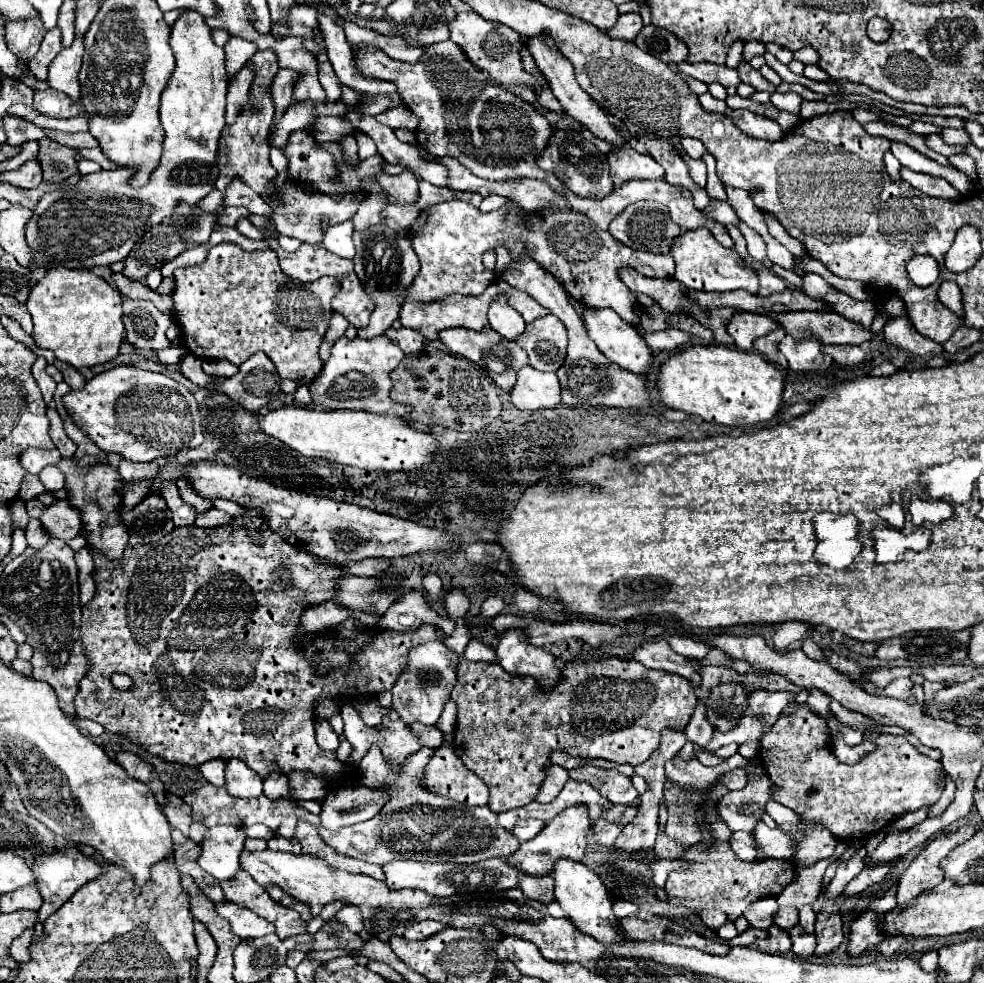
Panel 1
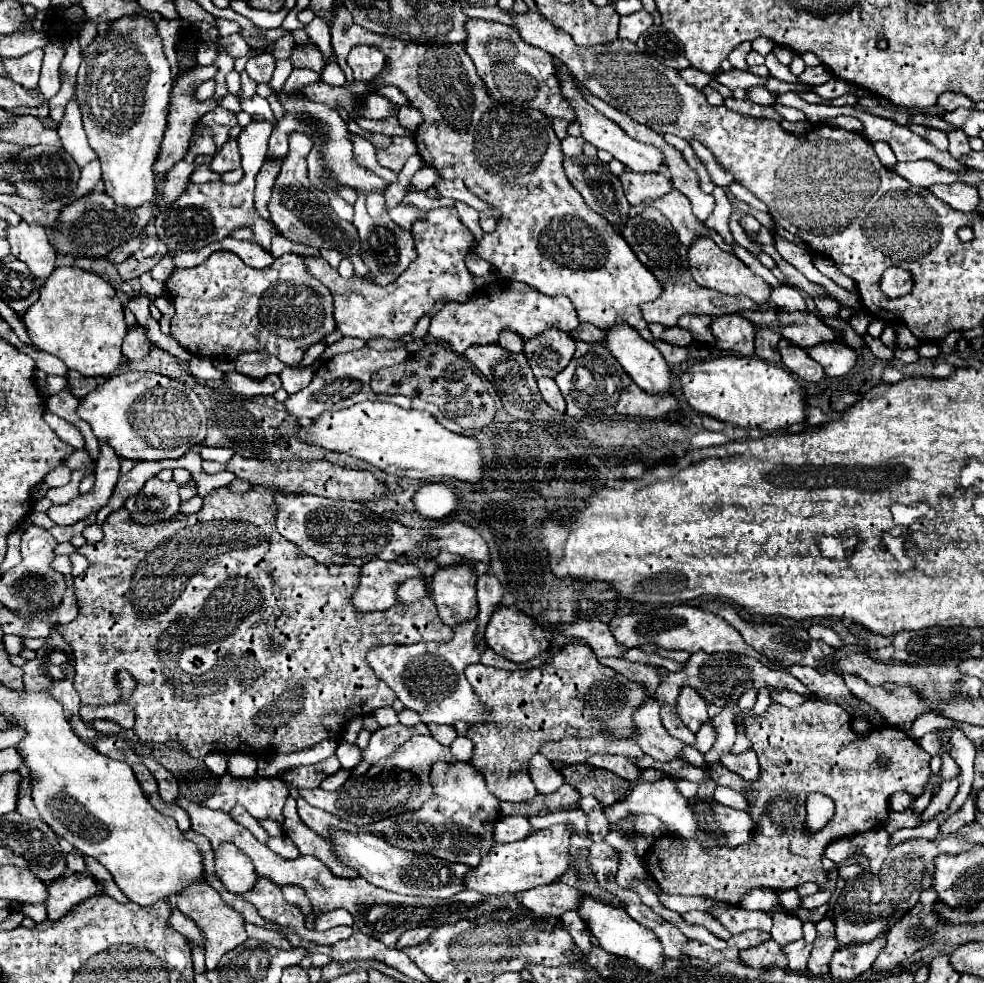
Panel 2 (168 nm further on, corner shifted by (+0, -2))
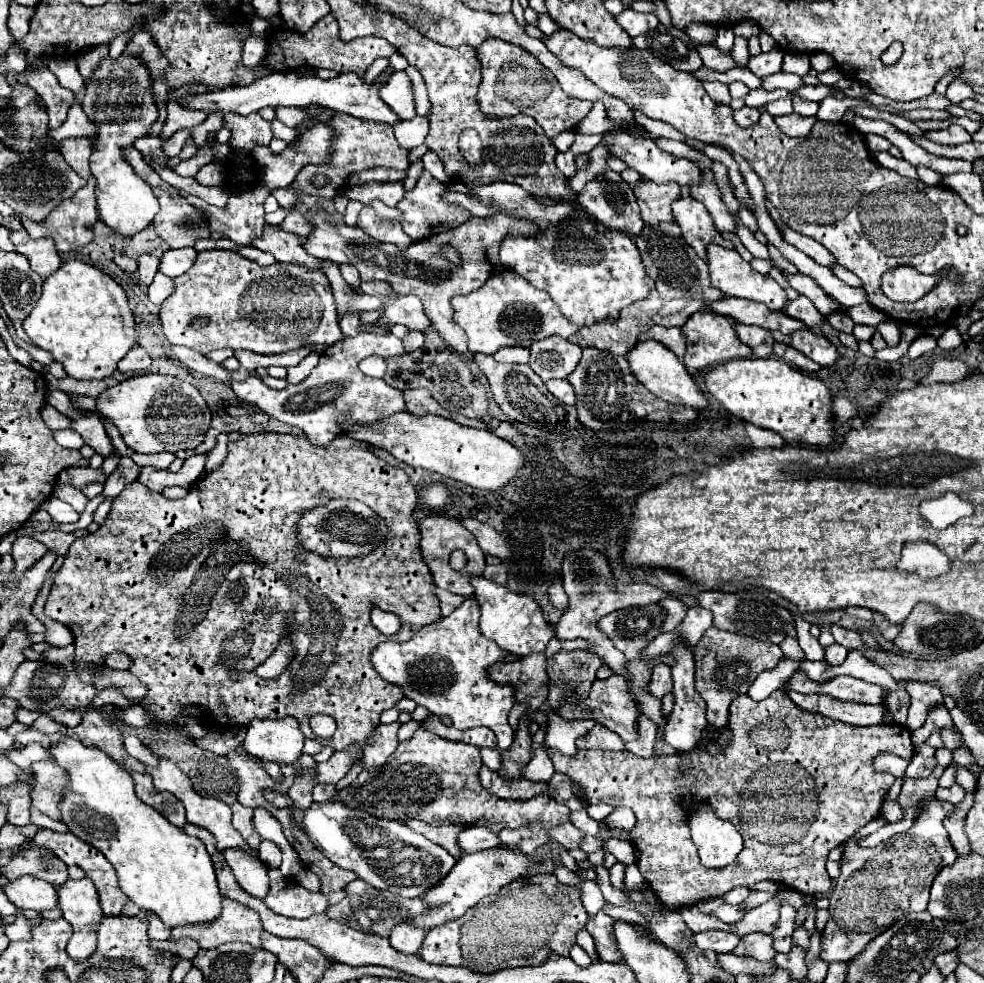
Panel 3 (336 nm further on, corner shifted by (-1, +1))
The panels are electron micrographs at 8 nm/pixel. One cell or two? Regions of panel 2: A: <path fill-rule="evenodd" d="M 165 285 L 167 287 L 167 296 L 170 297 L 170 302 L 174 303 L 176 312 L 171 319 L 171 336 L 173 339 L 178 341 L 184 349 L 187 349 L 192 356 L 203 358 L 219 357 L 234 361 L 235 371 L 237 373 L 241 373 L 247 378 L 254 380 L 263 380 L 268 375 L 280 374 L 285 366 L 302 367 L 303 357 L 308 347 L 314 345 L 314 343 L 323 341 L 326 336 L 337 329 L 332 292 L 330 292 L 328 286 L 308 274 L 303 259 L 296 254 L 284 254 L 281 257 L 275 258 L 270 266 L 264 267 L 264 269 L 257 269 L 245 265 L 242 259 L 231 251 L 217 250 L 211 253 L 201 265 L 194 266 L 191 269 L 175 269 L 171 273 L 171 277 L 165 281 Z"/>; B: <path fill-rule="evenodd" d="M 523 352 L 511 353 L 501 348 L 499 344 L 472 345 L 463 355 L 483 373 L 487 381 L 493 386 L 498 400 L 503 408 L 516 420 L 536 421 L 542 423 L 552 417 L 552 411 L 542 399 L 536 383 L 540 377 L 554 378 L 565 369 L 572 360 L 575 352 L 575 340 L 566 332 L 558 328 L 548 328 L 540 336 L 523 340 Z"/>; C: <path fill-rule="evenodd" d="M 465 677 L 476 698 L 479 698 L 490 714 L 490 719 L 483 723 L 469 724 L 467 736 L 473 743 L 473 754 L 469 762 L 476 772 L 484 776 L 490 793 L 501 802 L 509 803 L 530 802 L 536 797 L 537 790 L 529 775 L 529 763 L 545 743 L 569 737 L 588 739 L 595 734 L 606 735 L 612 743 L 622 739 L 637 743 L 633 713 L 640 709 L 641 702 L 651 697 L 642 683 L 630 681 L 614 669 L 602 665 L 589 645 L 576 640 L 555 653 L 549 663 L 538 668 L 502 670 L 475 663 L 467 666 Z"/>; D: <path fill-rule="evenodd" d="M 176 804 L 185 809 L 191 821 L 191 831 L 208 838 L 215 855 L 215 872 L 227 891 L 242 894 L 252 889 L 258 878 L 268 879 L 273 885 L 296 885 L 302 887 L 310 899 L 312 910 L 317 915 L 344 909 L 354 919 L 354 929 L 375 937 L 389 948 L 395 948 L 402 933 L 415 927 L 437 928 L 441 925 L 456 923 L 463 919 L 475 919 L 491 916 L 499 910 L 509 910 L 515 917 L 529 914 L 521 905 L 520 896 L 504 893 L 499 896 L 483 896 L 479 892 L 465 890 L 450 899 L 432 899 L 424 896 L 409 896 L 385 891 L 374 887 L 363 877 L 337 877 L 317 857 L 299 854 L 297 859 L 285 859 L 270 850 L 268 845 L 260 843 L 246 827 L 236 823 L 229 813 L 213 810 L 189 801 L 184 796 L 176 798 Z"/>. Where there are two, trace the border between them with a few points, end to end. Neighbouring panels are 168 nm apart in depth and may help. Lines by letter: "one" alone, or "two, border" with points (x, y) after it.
A: two, border (233, 360), (244, 352), (265, 350), (285, 365)
B: two, border (523, 351), (527, 365), (536, 378)
C: one
D: two, border (214, 850), (223, 842), (232, 843), (251, 861), (255, 873), (259, 877)

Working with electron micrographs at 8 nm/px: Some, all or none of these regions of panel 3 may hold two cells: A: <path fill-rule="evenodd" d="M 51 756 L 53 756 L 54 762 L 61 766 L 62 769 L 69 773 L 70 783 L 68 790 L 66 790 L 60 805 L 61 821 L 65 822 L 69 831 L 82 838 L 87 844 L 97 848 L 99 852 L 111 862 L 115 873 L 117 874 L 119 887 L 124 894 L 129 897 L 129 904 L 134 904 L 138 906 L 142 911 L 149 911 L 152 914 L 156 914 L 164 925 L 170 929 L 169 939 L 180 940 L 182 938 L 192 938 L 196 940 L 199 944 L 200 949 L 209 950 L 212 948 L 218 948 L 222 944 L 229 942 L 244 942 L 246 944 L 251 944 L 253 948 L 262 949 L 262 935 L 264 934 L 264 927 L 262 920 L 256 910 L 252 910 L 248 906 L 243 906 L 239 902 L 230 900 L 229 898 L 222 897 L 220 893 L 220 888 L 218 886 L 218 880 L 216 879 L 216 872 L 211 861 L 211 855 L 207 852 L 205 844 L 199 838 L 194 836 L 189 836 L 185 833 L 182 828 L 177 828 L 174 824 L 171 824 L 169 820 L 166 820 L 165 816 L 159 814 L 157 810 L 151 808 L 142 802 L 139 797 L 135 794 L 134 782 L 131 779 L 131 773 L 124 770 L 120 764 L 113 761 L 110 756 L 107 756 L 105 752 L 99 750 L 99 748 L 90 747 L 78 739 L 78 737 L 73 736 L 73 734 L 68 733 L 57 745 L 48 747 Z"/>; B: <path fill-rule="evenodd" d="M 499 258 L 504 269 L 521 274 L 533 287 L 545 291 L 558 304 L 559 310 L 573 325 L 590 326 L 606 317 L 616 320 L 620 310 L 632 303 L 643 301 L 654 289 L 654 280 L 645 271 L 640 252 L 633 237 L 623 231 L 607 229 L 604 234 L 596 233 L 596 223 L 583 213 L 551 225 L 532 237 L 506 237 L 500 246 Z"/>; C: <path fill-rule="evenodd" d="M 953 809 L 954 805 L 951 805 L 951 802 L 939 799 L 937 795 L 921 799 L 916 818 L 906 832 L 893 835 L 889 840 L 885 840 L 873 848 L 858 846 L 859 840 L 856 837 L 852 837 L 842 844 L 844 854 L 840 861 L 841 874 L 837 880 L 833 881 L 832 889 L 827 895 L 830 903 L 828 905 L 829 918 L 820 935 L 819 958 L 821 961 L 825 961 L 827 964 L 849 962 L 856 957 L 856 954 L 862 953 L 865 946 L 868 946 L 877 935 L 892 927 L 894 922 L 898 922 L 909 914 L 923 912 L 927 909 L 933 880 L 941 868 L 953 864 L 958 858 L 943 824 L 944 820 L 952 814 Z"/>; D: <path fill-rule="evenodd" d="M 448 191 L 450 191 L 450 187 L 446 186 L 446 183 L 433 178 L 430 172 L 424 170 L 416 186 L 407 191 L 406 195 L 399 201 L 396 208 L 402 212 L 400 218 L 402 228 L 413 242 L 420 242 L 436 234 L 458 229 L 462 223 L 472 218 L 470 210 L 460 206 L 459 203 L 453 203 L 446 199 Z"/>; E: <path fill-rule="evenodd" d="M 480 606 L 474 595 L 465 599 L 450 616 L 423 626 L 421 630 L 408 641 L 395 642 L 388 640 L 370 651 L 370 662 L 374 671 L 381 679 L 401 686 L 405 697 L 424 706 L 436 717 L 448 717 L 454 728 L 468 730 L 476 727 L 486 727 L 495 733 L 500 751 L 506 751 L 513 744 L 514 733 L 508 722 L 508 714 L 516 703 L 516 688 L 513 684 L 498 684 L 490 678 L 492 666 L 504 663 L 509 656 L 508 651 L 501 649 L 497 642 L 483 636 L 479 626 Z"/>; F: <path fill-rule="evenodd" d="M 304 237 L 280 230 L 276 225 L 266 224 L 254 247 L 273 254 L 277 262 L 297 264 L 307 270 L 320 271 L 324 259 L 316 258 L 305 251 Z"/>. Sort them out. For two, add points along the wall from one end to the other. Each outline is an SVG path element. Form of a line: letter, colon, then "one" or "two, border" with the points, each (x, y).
A: two, border (223, 897), (221, 911), (215, 919), (201, 923), (179, 924), (170, 929)
B: one
C: one
D: one
E: one
F: one

